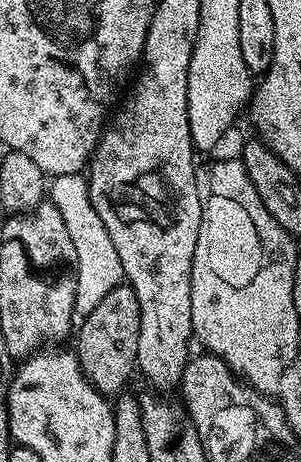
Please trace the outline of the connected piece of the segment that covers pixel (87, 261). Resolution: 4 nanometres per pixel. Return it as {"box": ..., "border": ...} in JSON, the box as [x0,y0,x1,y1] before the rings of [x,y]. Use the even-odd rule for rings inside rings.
{"box":[49,173,124,315],"border":[[[83,173],[54,178],[49,185],[49,201],[60,211],[66,230],[69,231],[76,247],[75,312],[86,315],[97,307],[109,291],[113,291],[124,280],[121,259],[117,259],[117,247],[113,247],[113,239],[109,239],[109,231],[105,231],[105,223],[101,223],[101,215],[97,215],[93,207],[87,190],[87,178]]]}

